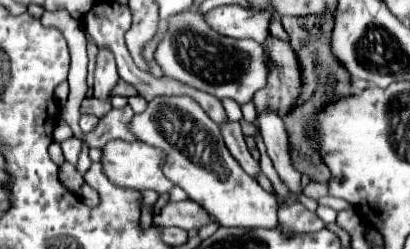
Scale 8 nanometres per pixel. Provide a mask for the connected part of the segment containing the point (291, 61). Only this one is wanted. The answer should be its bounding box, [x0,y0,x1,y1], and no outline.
[253,37,301,115]

